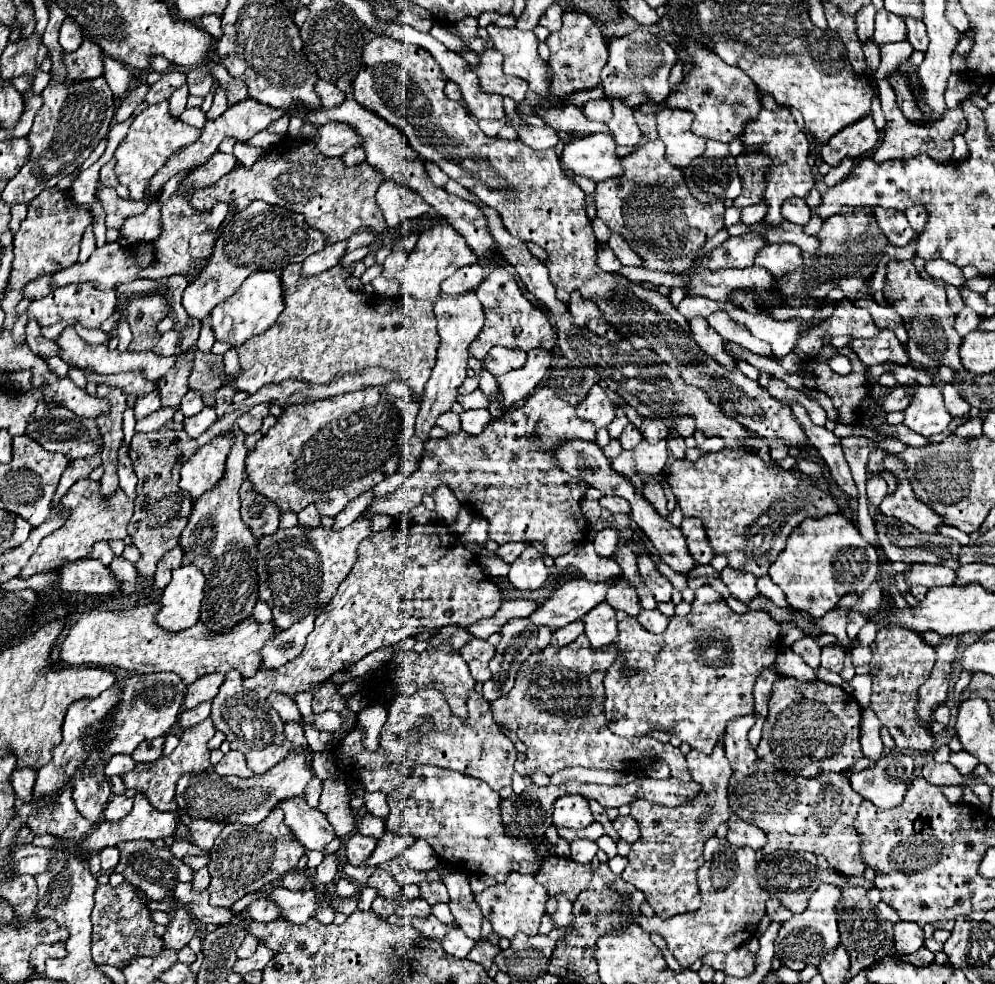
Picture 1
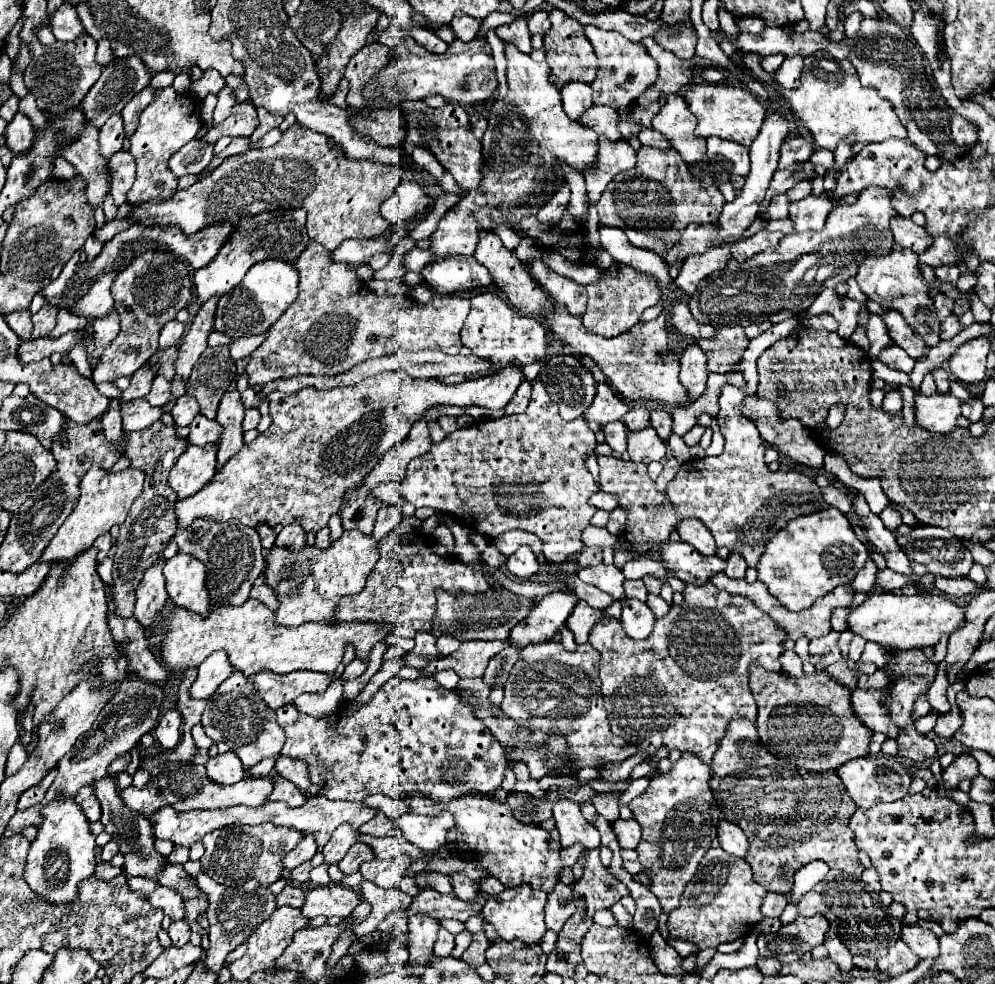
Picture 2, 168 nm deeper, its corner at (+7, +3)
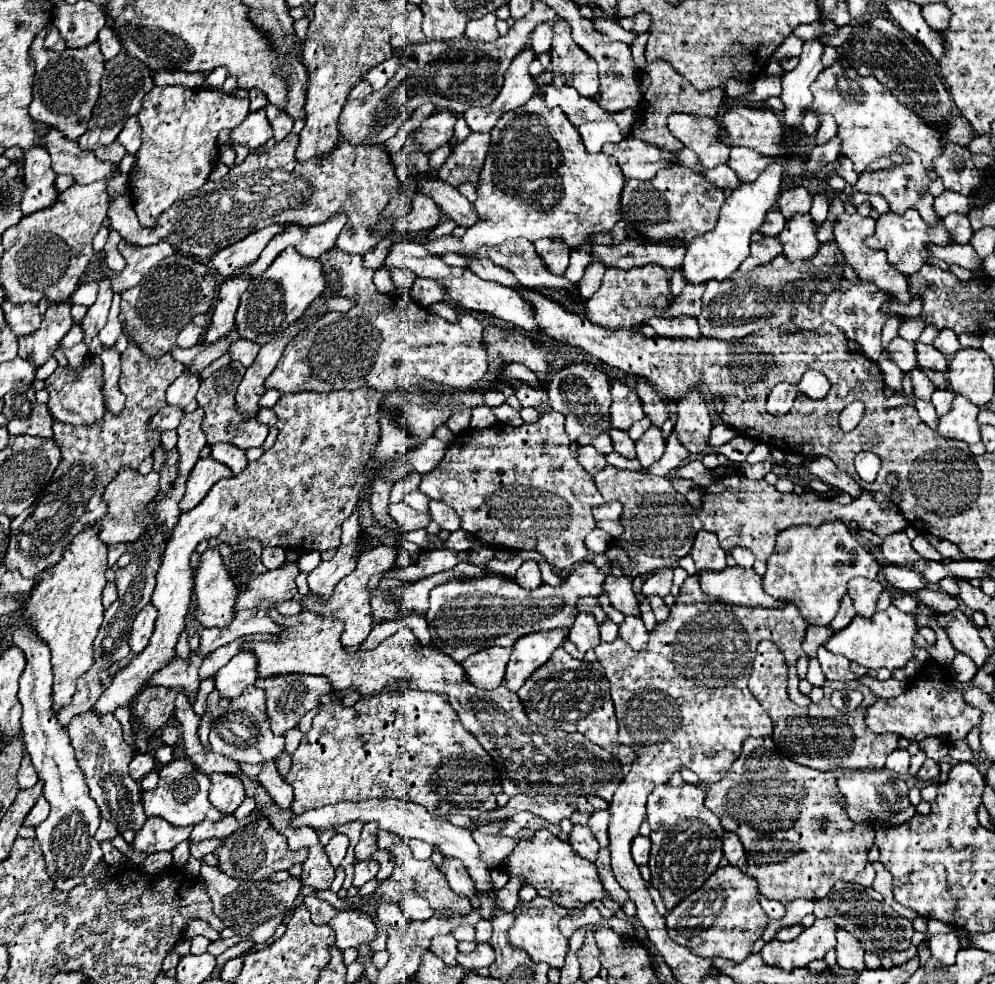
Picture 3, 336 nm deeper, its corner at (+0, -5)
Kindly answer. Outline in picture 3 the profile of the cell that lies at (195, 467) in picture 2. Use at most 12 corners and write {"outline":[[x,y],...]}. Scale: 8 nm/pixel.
{"outline":[[214,458],[198,460],[186,482],[180,510],[198,506],[232,470]]}

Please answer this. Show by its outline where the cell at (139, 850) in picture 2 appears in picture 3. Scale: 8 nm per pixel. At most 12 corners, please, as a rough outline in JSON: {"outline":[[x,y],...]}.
{"outline":[[114,714],[66,730],[100,816],[120,832],[146,814],[128,774],[134,750]]}

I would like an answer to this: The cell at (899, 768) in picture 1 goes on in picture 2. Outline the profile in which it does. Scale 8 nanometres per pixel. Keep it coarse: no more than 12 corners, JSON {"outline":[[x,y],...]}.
{"outline":[[893,756],[855,758],[835,772],[861,808],[895,802],[911,776]]}

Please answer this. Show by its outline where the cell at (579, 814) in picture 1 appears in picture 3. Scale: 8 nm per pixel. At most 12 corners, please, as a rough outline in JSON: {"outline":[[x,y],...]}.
{"outline":[[576,824],[570,842],[580,858],[598,858],[600,846],[588,826]]}

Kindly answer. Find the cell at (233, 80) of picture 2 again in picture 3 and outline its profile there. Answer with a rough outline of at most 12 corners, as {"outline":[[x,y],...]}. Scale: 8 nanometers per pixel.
{"outline":[[250,90],[250,110],[264,108],[268,104],[266,94]]}

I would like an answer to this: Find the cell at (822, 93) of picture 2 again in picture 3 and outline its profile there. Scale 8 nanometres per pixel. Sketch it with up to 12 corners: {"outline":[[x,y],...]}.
{"outline":[[874,76],[826,86],[812,110],[836,118],[858,174],[934,158],[976,138],[948,116],[948,140]]}

